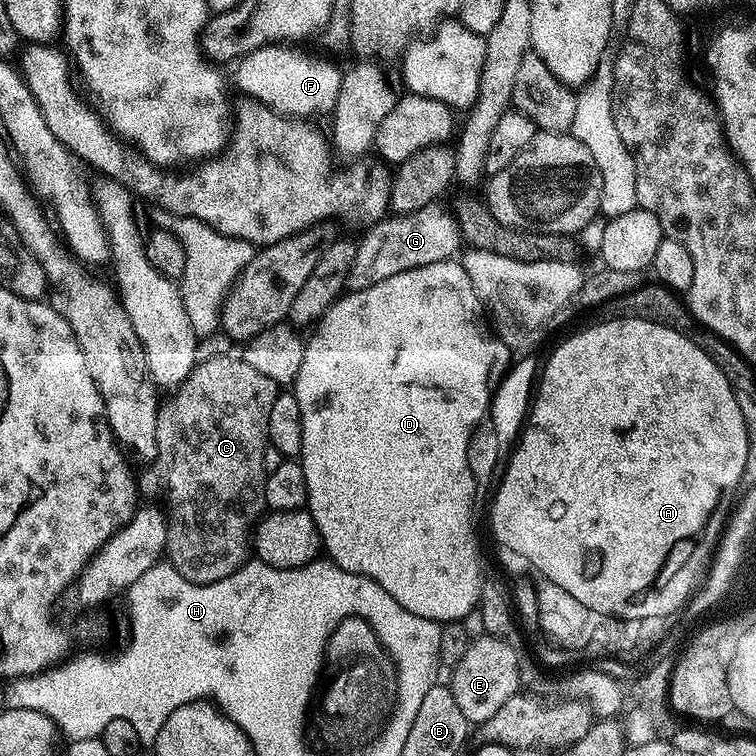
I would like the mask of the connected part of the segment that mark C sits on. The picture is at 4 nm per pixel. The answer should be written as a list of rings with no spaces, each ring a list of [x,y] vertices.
[[[239,355],[236,356],[212,356],[209,360],[201,359],[193,368],[184,383],[175,391],[172,405],[169,408],[161,407],[156,414],[156,456],[147,465],[144,477],[139,477],[138,484],[148,498],[152,498],[155,492],[168,492],[168,498],[172,502],[172,510],[168,512],[167,546],[165,555],[172,568],[178,570],[187,581],[192,584],[209,584],[220,581],[224,577],[236,571],[240,565],[247,561],[250,552],[250,533],[255,520],[262,512],[262,497],[264,494],[263,454],[269,446],[268,423],[270,422],[270,410],[274,407],[274,398],[278,395],[278,385],[266,374],[254,370]]]

